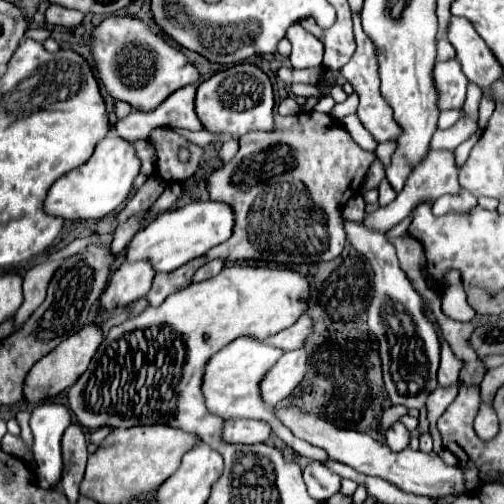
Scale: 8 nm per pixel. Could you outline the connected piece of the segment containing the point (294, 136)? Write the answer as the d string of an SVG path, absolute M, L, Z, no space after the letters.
M300 113L290 117L274 117L276 131L274 133L246 133L240 137L240 149L232 161L228 161L222 169L214 171L208 179L208 193L214 201L228 201L232 209L236 209L236 225L232 237L226 243L216 245L210 249L204 257L196 257L196 261L188 261L186 265L178 267L172 273L158 273L154 279L152 289L146 295L146 301L156 307L162 305L162 301L188 287L192 283L194 273L214 257L224 257L230 261L236 259L262 259L262 261L274 261L282 267L298 265L298 263L316 263L316 261L330 261L332 257L338 257L346 245L346 233L340 221L340 207L346 205L346 201L358 193L360 183L374 161L374 153L364 151L358 147L350 133L330 115L326 113Z

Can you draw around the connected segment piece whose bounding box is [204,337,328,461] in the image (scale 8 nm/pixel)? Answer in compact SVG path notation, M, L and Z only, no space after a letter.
M238 337L236 341L232 341L224 349L220 349L220 353L216 353L212 357L212 361L208 361L206 371L204 371L204 397L208 399L208 409L212 409L212 413L216 413L224 419L262 419L262 421L270 423L274 435L278 435L282 441L286 441L298 455L316 459L316 461L328 459L328 455L324 455L322 449L308 445L306 441L294 437L286 427L282 427L262 401L260 381L272 369L272 365L276 365L276 361L282 355L284 355L284 349L272 347L254 337Z

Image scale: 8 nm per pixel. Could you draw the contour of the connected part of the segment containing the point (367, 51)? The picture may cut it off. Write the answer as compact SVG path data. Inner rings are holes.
M354 13L352 20L356 50L350 61L340 70L340 75L342 75L342 77L353 86L354 91L358 93L358 97L360 97L358 117L360 117L362 125L370 131L370 135L372 135L378 143L394 141L394 139L400 135L400 125L392 119L392 109L390 109L390 105L380 97L380 80L376 61L376 48L372 41L368 41L366 33L362 31L360 13Z

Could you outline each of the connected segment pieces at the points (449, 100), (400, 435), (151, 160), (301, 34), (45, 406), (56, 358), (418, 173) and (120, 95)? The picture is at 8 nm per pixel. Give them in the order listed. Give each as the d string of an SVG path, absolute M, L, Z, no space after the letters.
M456 59L438 63L434 69L434 81L436 81L436 87L440 89L440 109L442 111L464 105L468 79L464 77L460 63Z
M394 423L388 433L386 433L386 441L388 441L388 447L398 453L398 451L404 451L410 443L410 433L408 429L402 425L402 423Z
M150 139L136 141L136 151L138 151L138 157L142 159L142 173L152 175L152 169L156 165L156 147L154 147L154 143Z
M294 23L286 31L286 39L292 43L290 63L294 69L306 69L306 67L322 65L324 45L312 33L308 33L300 23Z
M42 403L30 415L30 429L34 435L34 459L38 465L38 485L42 489L52 489L60 483L62 473L62 453L60 439L70 425L70 413L66 405Z
M94 319L94 323L82 327L78 333L74 333L72 337L64 339L52 353L48 353L48 357L42 357L28 373L28 381L24 387L24 395L28 401L32 403L40 403L44 399L56 397L60 391L68 389L78 377L80 373L84 373L92 361L92 357L96 355L100 343L102 343L102 327L100 327L100 319Z
M440 149L440 151L430 151L428 159L424 159L414 173L408 177L404 189L398 193L398 197L386 205L386 207L378 207L376 211L372 211L370 215L366 215L364 223L372 229L378 231L388 231L392 229L396 223L400 223L404 217L408 217L412 213L412 209L420 203L420 201L428 201L428 199L438 199L438 195L446 195L446 193L458 193L460 185L458 185L458 165L456 165L456 157L452 151Z
M122 15L104 19L90 35L90 53L106 91L138 111L152 111L176 89L198 83L198 69L188 57L138 17Z

